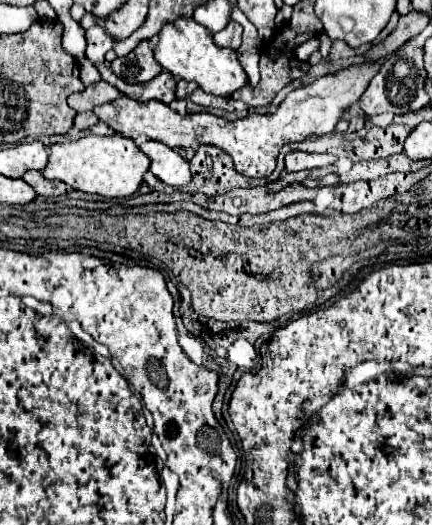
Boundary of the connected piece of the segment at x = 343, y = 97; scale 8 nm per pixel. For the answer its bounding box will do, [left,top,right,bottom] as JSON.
[94,61,382,177]

